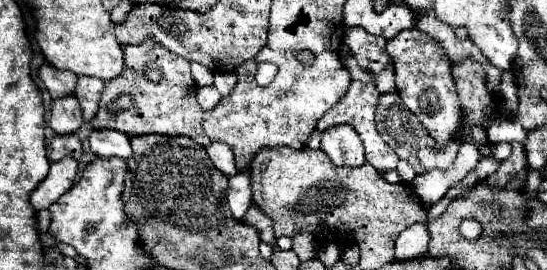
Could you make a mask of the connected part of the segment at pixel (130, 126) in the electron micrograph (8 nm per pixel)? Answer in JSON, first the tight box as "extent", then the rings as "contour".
{"extent":[93,39,211,147],"contour":[[[147,39],[141,45],[127,45],[125,71],[111,79],[101,95],[99,113],[93,119],[93,129],[117,129],[129,137],[159,133],[185,135],[207,147],[211,141],[203,131],[203,109],[195,97],[195,81],[189,61],[169,53],[159,43]]]}

